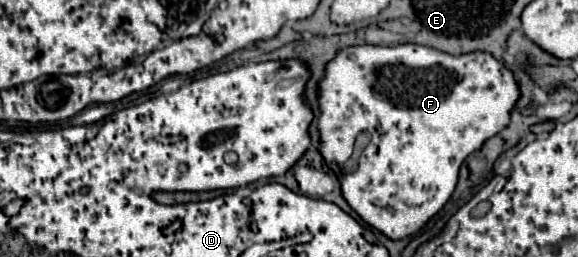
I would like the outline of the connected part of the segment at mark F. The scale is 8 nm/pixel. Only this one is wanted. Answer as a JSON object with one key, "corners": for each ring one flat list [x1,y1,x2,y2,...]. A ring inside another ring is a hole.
{"corners":[[362,44,340,48,326,64,324,76,318,82,318,150,338,176,342,196,350,208,372,228,392,240,400,240,420,230,448,202,458,182,460,164,468,154,478,150,484,140,508,126,510,110,518,96,520,90,512,72,486,52,446,56,446,52,418,44],[360,132,370,132,372,140,362,150,356,168,348,168]]}

